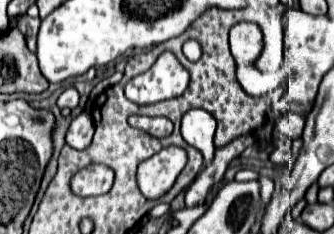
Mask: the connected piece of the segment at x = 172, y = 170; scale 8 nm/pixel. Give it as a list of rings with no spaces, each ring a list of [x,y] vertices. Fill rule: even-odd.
[[[170,145],[146,159],[138,167],[138,185],[148,199],[160,199],[170,189],[186,165],[186,151],[178,145]]]

